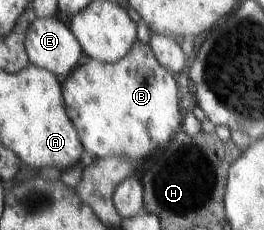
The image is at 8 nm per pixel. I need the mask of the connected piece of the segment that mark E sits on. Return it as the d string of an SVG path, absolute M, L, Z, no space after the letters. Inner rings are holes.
M56 17L35 20L26 34L25 50L29 63L60 76L62 80L85 58L70 28Z

